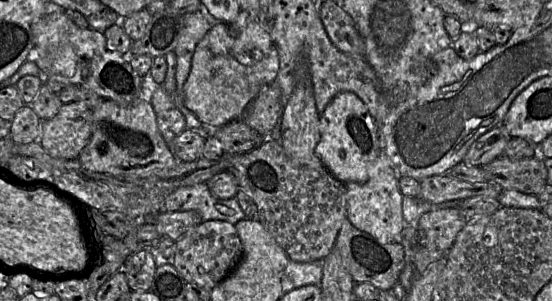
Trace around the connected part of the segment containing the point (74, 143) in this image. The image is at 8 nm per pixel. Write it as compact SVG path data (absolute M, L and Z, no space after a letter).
M79 101L62 104L58 113L49 120L42 120L40 144L52 157L73 160L90 141L92 134L92 109Z

